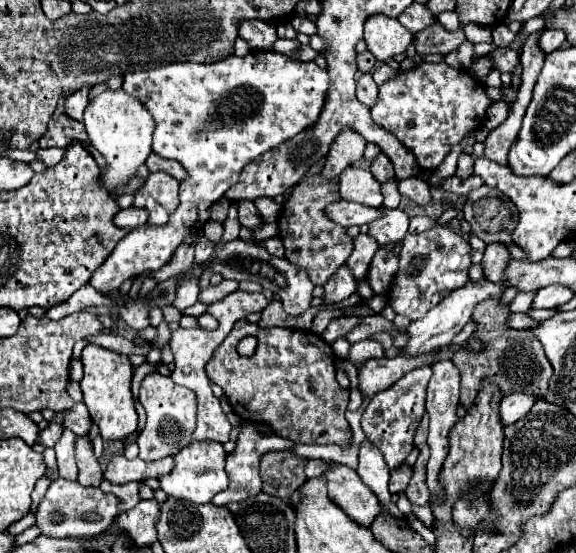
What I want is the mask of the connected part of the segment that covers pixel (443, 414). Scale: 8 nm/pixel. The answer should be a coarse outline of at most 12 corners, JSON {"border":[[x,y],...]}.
{"border":[[431,365],[427,413],[431,451],[427,485],[441,495],[437,475],[459,421],[455,365]]}

